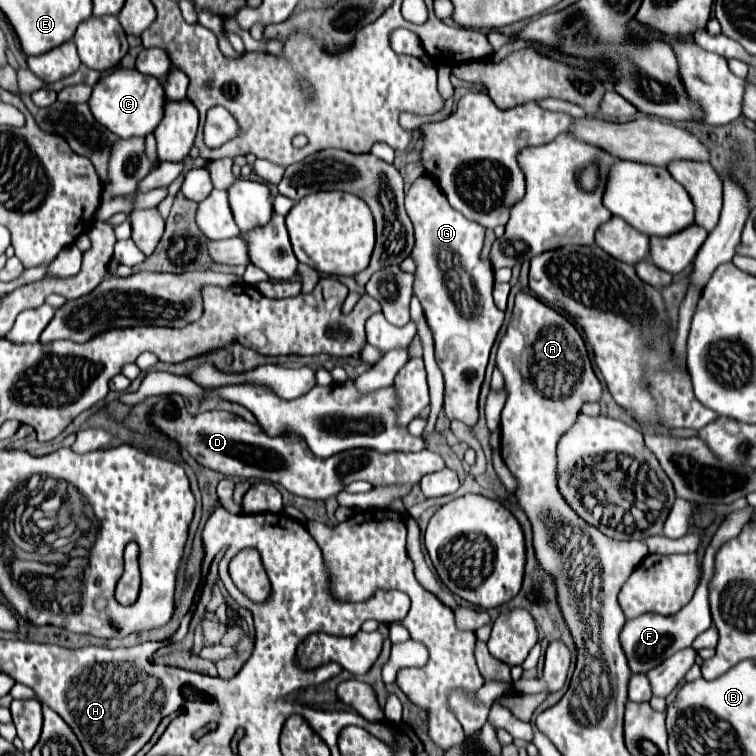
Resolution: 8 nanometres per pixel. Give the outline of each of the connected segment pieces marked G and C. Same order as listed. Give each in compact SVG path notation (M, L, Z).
M421 176L411 184L409 192L405 194L405 208L415 228L415 246L411 252L411 258L415 260L415 266L417 266L413 294L419 298L425 318L433 330L435 360L445 378L445 412L449 420L457 418L465 422L467 426L473 426L479 418L477 398L479 398L479 388L485 376L489 352L503 324L503 312L495 306L493 296L491 296L493 268L489 260L481 258L481 248L485 242L485 228L473 220L467 220L461 212L453 210L447 198L443 196L441 188L429 176Z
M117 68L115 72L101 76L99 82L93 86L93 94L89 98L89 108L109 132L113 132L119 138L133 138L133 136L147 136L155 130L155 126L163 118L163 104L165 104L165 92L157 78L145 76L135 70Z

